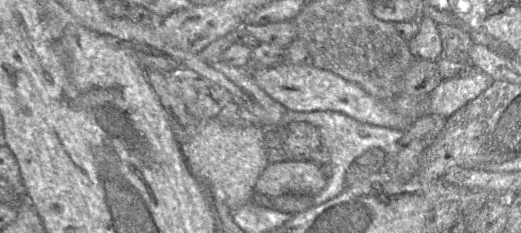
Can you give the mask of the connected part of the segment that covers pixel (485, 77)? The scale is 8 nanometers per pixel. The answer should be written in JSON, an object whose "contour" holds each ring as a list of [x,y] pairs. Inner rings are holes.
{"contour":[[[478,70],[462,78],[443,80],[429,93],[429,114],[451,117],[456,111],[478,97],[494,82],[492,76]]]}

